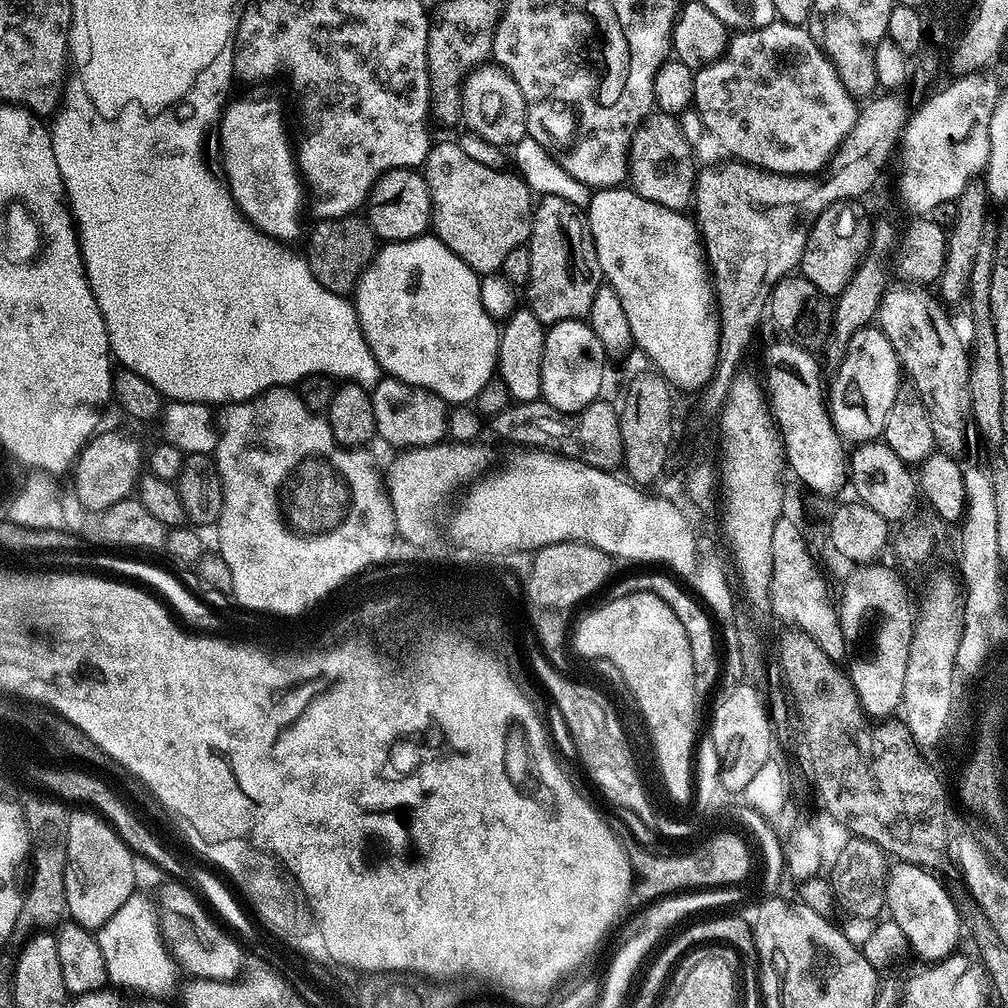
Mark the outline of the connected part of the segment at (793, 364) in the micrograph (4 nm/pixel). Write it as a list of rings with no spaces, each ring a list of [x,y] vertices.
[[[780,338],[764,352],[768,363],[766,395],[784,445],[784,459],[787,467],[809,488],[820,496],[832,496],[840,492],[850,480],[850,456],[844,447],[836,427],[832,425],[832,414],[826,403],[826,390],[820,386],[822,364],[811,356],[807,347],[794,344],[787,338]]]

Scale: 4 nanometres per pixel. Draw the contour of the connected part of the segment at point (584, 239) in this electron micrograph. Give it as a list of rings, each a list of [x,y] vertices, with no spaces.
[[[539,197],[534,204],[532,233],[526,247],[530,254],[527,307],[545,326],[567,320],[584,320],[590,302],[594,302],[594,294],[598,294],[602,286],[600,263],[587,215],[562,198]]]

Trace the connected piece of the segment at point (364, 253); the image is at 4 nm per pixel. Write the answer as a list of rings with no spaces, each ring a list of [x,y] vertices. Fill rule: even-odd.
[[[360,214],[343,216],[337,220],[322,220],[315,226],[317,228],[308,240],[308,252],[306,251],[306,259],[314,278],[318,278],[323,288],[339,296],[347,297],[355,293],[360,276],[376,257],[376,233],[372,231],[367,219]]]

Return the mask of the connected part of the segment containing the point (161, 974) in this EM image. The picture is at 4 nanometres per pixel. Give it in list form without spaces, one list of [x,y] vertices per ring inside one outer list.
[[[133,894],[126,898],[126,902],[122,902],[122,907],[118,909],[118,914],[114,914],[114,918],[110,918],[110,922],[106,922],[95,933],[95,940],[104,959],[109,985],[117,989],[129,988],[144,996],[168,996],[176,984],[178,961],[169,952],[168,945],[160,934],[161,921],[158,919],[157,905],[140,895]]]

